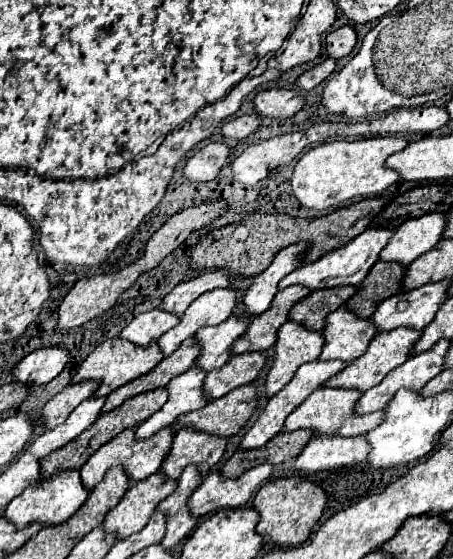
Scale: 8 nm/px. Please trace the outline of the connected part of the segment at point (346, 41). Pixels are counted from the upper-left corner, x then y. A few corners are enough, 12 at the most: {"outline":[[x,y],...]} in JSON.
{"outline":[[351,25],[327,35],[327,53],[341,59],[357,43]]}

